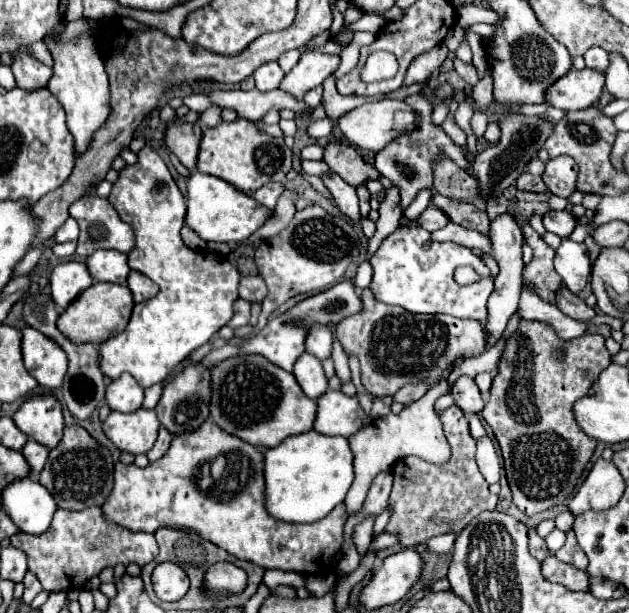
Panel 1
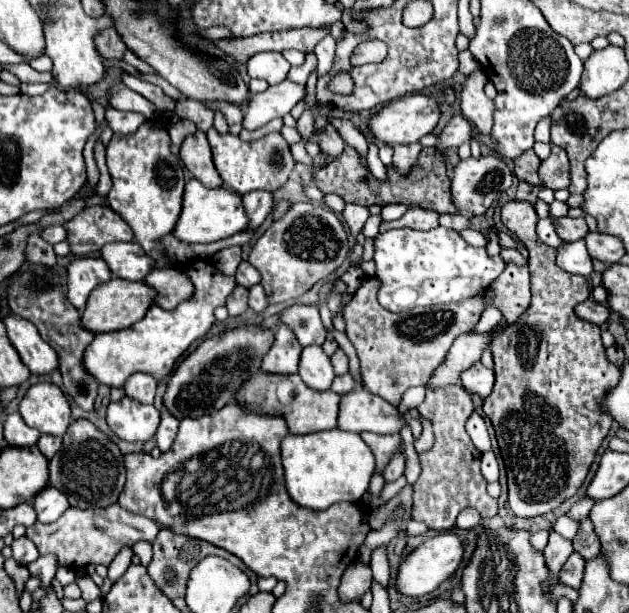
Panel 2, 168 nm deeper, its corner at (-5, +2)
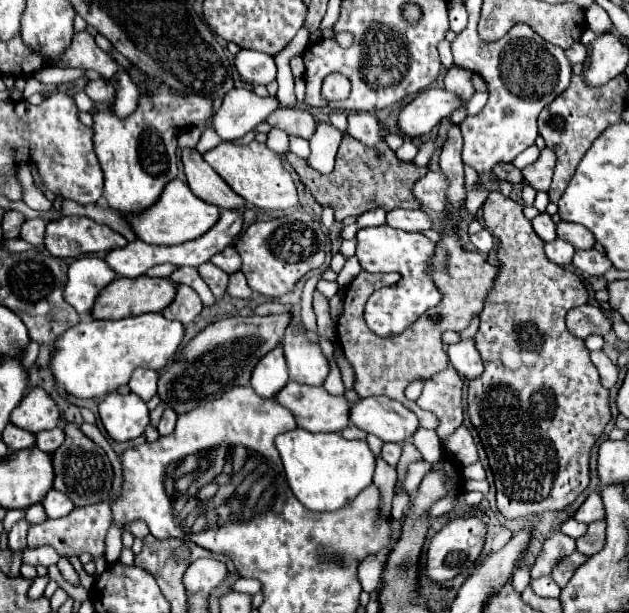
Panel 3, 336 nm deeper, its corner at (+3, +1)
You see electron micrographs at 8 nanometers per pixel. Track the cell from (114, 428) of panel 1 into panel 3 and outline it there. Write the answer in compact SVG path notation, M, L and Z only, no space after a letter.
M109 393L99 403L99 417L111 439L131 441L143 435L149 423L149 409L135 393Z

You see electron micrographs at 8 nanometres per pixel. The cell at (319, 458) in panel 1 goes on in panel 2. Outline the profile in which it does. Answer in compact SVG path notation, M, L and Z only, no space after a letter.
M337 428L303 436L285 436L281 442L281 458L285 488L291 500L309 510L327 510L337 502L359 502L369 488L375 466L375 458L361 436Z

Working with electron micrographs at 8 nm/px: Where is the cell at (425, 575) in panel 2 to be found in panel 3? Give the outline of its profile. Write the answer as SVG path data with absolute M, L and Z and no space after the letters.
M457 517L453 521L449 521L433 539L427 551L427 565L425 565L425 575L431 577L433 581L449 581L453 577L457 577L463 569L475 565L475 561L481 555L483 543L485 543L485 535L487 535L487 525L475 517Z

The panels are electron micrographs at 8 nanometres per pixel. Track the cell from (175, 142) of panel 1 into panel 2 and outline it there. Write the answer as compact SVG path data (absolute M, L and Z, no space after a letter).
M197 130L195 134L189 134L183 140L179 156L181 156L185 168L193 174L193 178L197 178L199 182L203 182L209 188L221 186L221 178L211 160L211 146L209 146L207 134L203 130Z

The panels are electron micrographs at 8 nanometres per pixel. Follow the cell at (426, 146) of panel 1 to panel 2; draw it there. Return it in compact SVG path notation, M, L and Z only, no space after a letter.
M389 204L389 206L383 206L381 214L383 214L383 220L397 220L407 210L409 210L409 206L405 206L405 204Z

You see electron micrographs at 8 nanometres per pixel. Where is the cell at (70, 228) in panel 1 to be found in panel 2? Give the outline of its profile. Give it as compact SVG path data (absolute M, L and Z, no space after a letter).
M49 226L41 236L43 236L43 240L47 240L51 246L57 244L57 242L63 242L63 240L67 238L63 226Z

